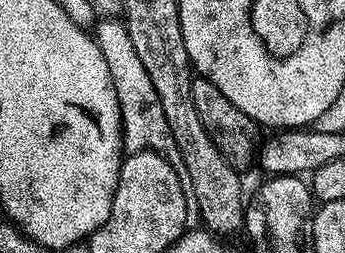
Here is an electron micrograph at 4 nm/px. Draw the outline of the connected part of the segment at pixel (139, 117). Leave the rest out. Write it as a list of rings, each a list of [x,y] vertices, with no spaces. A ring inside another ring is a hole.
[[[115,19],[98,20],[93,29],[93,36],[106,58],[107,67],[111,70],[112,84],[115,85],[116,99],[120,105],[124,150],[128,154],[133,154],[148,149],[157,149],[161,155],[165,156],[168,163],[175,169],[180,185],[183,186],[183,201],[187,201],[185,226],[189,229],[200,228],[202,222],[199,200],[195,198],[187,165],[184,164],[179,147],[175,145],[175,137],[168,128],[167,117],[164,116],[163,105],[159,101],[155,85],[152,84],[151,77],[148,76],[145,66],[135,52],[124,22]]]

